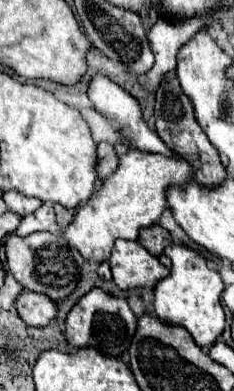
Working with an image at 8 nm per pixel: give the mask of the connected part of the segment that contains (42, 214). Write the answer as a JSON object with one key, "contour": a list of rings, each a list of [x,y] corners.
{"contour":[[[43,204],[41,208],[37,208],[33,214],[27,214],[21,220],[21,226],[17,228],[19,236],[29,236],[33,232],[39,230],[49,230],[53,232],[57,228],[57,220],[55,220],[55,210],[53,204]]]}

